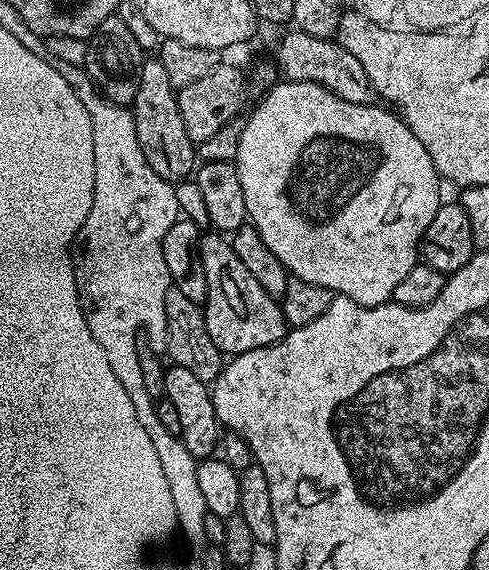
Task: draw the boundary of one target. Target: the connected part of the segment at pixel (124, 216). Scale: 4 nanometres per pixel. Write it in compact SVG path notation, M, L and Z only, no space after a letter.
M52 59L52 62L59 75L63 75L67 83L71 83L83 107L87 107L91 115L95 139L95 195L91 199L91 211L83 227L77 231L73 262L77 294L85 312L87 327L91 327L91 335L95 335L95 343L103 347L107 355L107 363L111 363L111 371L115 371L115 379L123 383L123 391L127 391L135 407L135 415L139 415L139 423L143 423L147 435L151 435L151 444L155 446L155 451L159 455L163 475L167 475L167 487L171 487L171 499L175 503L180 536L182 538L185 536L191 544L201 547L206 544L203 519L207 519L209 512L207 503L203 503L203 494L199 487L198 458L193 457L191 451L187 451L187 447L183 447L180 437L171 435L160 423L155 401L148 395L146 384L143 383L137 350L137 333L140 329L152 327L151 325L163 327L167 323L165 300L171 282L167 263L163 263L163 235L167 235L167 231L171 231L171 227L179 219L175 188L170 182L155 175L155 171L151 171L143 151L139 148L139 135L135 135L132 108L117 105L111 99L102 97L82 66L63 63L60 59Z

